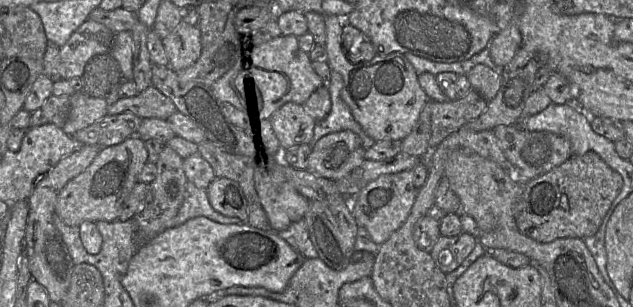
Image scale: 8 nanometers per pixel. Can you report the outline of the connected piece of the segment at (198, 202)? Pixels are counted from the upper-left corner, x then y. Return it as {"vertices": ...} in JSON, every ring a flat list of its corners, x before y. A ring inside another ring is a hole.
{"vertices":[[186,183,186,192,182,206,176,217,170,222,170,228,181,225,195,217,206,217,221,224,245,223,236,217,227,217,216,212,210,205,206,189,197,188,193,183]]}

